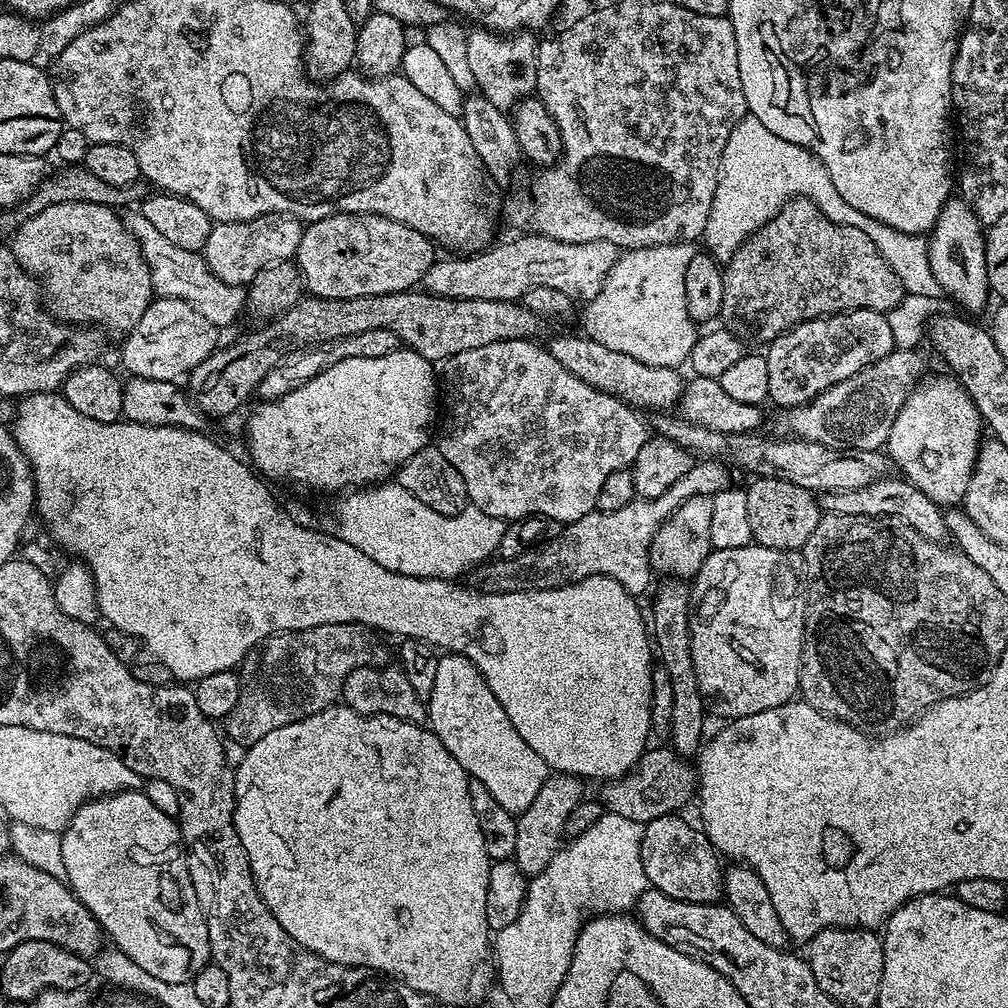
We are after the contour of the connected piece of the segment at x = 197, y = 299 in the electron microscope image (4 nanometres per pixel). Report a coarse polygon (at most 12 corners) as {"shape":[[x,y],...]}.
{"shape":[[139,210],[128,233],[152,291],[194,306],[218,330],[245,311],[245,289],[222,282],[201,253],[162,238]]}

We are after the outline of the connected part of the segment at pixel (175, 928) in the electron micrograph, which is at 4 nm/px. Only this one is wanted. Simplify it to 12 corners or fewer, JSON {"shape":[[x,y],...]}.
{"shape":[[142,790],[79,808],[68,887],[162,982],[210,960],[184,837]]}

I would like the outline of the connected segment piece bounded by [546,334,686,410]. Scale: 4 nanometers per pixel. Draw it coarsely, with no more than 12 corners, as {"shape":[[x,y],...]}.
{"shape":[[586,334],[548,353],[574,378],[625,404],[672,410],[680,368],[646,366]]}

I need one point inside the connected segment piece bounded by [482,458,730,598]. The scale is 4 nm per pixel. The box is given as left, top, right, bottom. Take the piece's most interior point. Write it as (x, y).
(616, 543)

